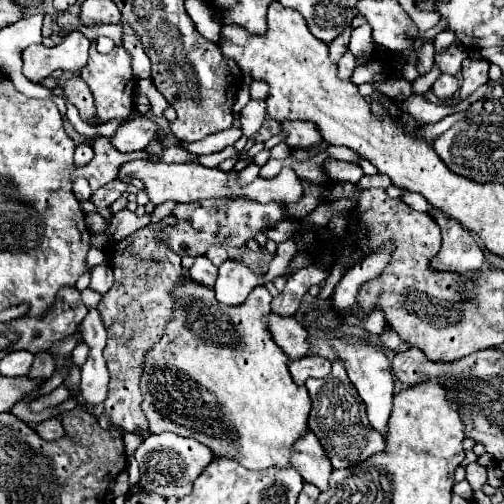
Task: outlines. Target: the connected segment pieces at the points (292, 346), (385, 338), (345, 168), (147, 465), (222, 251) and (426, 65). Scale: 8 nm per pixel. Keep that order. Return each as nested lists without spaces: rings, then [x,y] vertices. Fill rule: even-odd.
[[[270,314],[266,318],[268,330],[272,334],[272,340],[282,348],[282,352],[290,358],[296,360],[298,356],[306,356],[308,352],[308,332],[304,326],[294,318],[282,318],[276,314]]]
[[[386,326],[386,332],[380,336],[380,342],[382,342],[386,348],[394,350],[394,352],[404,352],[406,348],[410,348],[406,342],[402,342],[402,338],[398,338],[396,332],[394,332],[392,328],[388,328],[388,326]]]
[[[330,158],[330,160],[326,160],[324,162],[324,166],[328,168],[328,176],[330,176],[330,180],[346,180],[346,182],[352,182],[352,184],[356,184],[362,176],[364,176],[364,172],[362,172],[362,168],[358,166],[358,164],[352,164],[352,162],[344,162],[344,160],[334,160],[334,158]]]
[[[152,434],[146,436],[144,442],[134,452],[134,458],[140,464],[140,486],[148,492],[156,492],[160,496],[176,496],[182,498],[190,494],[194,480],[202,474],[202,470],[214,460],[214,454],[208,446],[200,444],[194,438],[184,438],[178,434]]]
[[[210,246],[210,250],[206,252],[206,258],[210,258],[210,262],[214,266],[220,266],[222,262],[228,260],[228,254],[226,254],[226,248],[224,246]]]
[[[430,38],[428,42],[424,42],[422,46],[420,46],[420,50],[418,50],[418,58],[420,58],[420,66],[418,66],[418,72],[420,72],[420,76],[424,76],[424,74],[428,74],[430,72],[430,68],[434,66],[434,38]]]

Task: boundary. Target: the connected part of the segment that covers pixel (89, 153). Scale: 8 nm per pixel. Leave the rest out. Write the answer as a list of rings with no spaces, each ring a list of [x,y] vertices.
[[[79,144],[76,146],[74,153],[74,164],[76,164],[76,168],[84,167],[93,157],[93,149],[88,144]]]

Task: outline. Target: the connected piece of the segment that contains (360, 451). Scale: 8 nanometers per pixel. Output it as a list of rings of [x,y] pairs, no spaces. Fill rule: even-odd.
[[[340,360],[332,362],[332,372],[326,378],[320,380],[306,380],[306,388],[312,400],[312,410],[308,418],[308,428],[318,436],[324,452],[328,454],[334,468],[348,468],[354,466],[366,458],[370,458],[376,452],[382,452],[384,438],[374,430],[366,418],[366,406],[358,398],[358,392],[354,390],[354,384],[346,378],[344,366]]]

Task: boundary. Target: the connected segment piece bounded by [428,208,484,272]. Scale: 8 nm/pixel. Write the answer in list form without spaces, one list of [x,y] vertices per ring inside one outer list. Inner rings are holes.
[[[432,208],[428,214],[436,220],[442,230],[442,250],[434,258],[432,266],[436,270],[454,270],[454,272],[470,272],[480,270],[484,264],[484,252],[472,238],[472,234],[456,220],[446,218],[442,214],[434,214]]]

